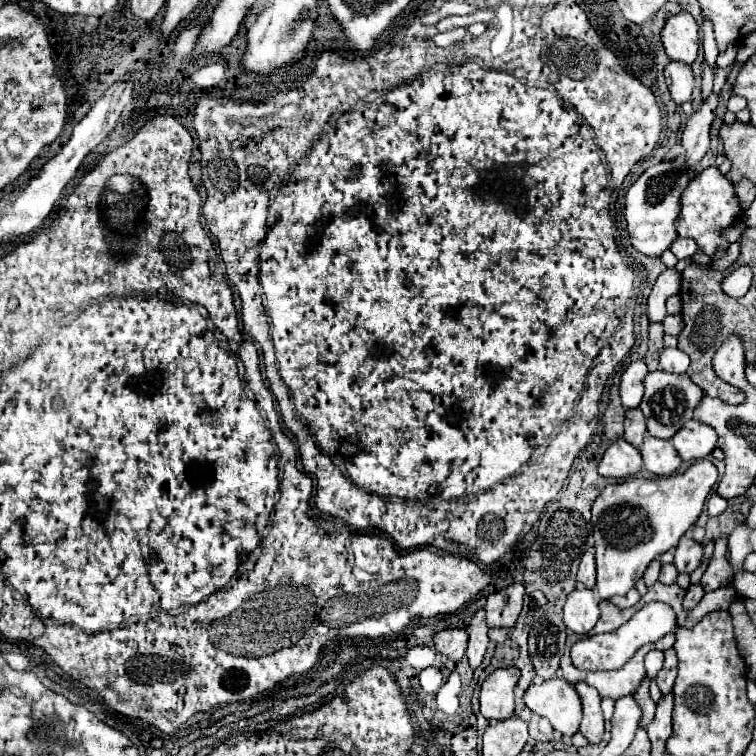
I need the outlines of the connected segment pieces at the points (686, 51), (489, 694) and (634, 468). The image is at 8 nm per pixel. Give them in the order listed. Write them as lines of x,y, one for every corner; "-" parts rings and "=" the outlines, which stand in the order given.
687,12
671,16
661,32
665,52
671,60
691,66
699,52
699,26
=
499,668
485,678
479,692
479,700
481,700
481,714
487,720
499,722
513,716
515,712
513,688
517,680
519,680
517,668
=
625,438
613,442
599,462
599,474
617,480
631,478
631,474
637,474
641,468
643,468
641,452

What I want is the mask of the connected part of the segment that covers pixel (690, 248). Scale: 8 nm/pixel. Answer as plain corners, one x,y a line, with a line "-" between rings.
679,236
671,244
671,252
681,260
681,258
687,258
687,256
693,256
697,252
697,244
695,244
695,240
687,240
687,238

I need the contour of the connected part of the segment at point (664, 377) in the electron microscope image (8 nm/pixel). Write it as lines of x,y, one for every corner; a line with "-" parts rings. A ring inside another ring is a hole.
651,372
645,378
645,396
641,402
641,410
647,418
647,430
651,436
659,436
663,440
671,438
687,420
693,418
695,408
701,404
705,392
689,380
687,374
667,374
667,372

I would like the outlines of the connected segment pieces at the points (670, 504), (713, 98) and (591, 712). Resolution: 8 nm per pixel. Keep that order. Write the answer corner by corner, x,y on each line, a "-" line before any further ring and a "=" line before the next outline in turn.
709,460
691,464
685,472
663,476
661,480
631,478
621,484
609,484
593,502
591,524
595,536
597,594
601,600
623,596
643,576
651,560
675,548
679,538
697,522
703,504
717,482
717,468
=
711,92
711,96
705,100
703,108
687,120
685,130
681,134
681,146
685,148
687,166
691,170
695,170
699,160
709,150
709,128
711,128
711,122
715,120
717,104
719,104
719,94
=
583,682
575,684
577,694
581,696
583,702
583,720
581,720
581,728
579,732
591,742
591,744
599,744
603,740
603,713
601,710
601,698
599,692

